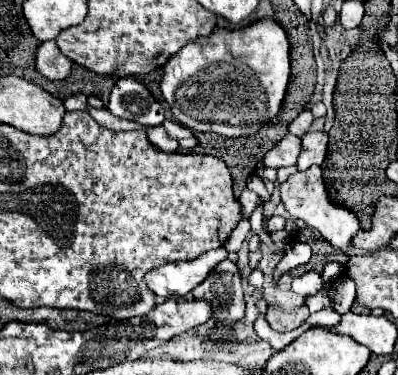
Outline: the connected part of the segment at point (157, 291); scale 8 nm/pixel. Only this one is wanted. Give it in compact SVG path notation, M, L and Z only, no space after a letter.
M215 248L215 250L203 252L203 256L195 258L193 262L179 260L179 262L159 266L159 268L147 272L143 280L155 296L161 296L161 298L169 298L173 294L185 296L197 284L203 282L207 272L211 272L211 268L215 268L215 264L219 264L219 260L225 260L225 258L227 258L227 250Z

